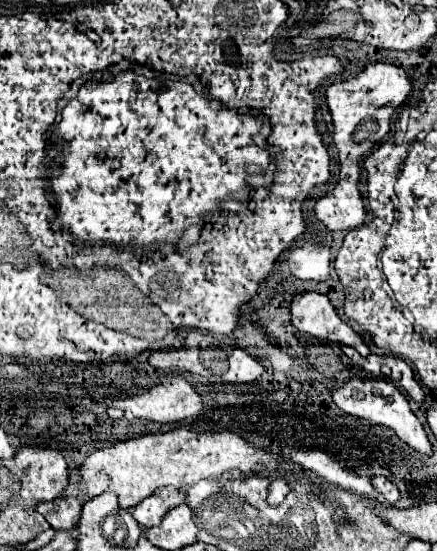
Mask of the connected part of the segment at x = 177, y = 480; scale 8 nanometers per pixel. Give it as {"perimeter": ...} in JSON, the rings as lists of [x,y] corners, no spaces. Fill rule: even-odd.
{"perimeter":[[[177,428],[165,434],[145,434],[125,442],[117,442],[115,446],[109,446],[109,448],[95,450],[85,460],[85,464],[69,478],[69,486],[61,492],[61,496],[49,502],[39,502],[35,510],[43,514],[43,518],[51,524],[53,530],[71,530],[79,522],[83,504],[89,502],[89,498],[95,498],[107,490],[119,496],[121,508],[133,508],[161,486],[189,488],[203,478],[219,480],[221,474],[231,468],[243,470],[245,476],[253,476],[253,474],[267,476],[275,468],[279,468],[281,478],[271,482],[269,496],[267,496],[267,502],[273,506],[283,502],[289,488],[299,492],[311,492],[317,488],[319,482],[325,482],[315,474],[301,470],[299,466],[293,466],[291,462],[283,462],[279,454],[253,448],[247,440],[243,440],[233,432],[191,432],[185,428]],[[297,472],[301,472],[301,478],[295,476]]]}

